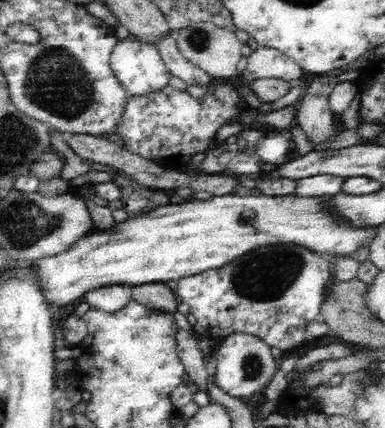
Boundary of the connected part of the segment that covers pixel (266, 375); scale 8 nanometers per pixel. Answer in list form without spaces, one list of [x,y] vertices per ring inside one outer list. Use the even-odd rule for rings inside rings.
[[[234,331],[222,337],[218,340],[214,355],[217,363],[214,375],[216,386],[234,398],[249,398],[264,392],[280,368],[274,360],[275,357],[270,354],[271,348],[256,335],[248,335],[242,331]]]

